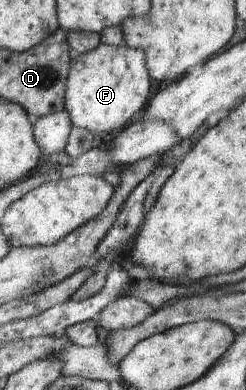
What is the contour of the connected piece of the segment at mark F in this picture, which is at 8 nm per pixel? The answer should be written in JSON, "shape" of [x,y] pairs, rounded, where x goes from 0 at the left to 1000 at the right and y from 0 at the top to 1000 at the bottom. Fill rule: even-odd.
{"shape":[[[415,110],[354,138],[301,138],[268,231],[268,287],[297,323],[346,328],[411,356],[431,356],[435,351],[411,351],[411,338],[492,336],[524,308],[565,308],[614,262],[614,195],[606,174],[589,169],[589,138],[589,131],[545,121],[443,118]]]}

